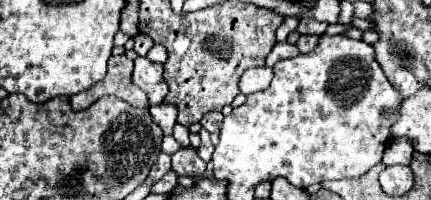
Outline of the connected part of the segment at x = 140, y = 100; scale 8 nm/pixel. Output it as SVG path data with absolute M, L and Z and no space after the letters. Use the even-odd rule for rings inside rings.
M126 55L110 57L106 77L98 85L92 85L88 91L82 91L82 93L76 93L74 97L70 97L72 109L82 111L82 109L90 107L94 101L98 101L104 95L114 95L118 99L124 99L132 107L148 109L150 103L148 103L146 93L140 91L132 83L132 69L134 69L134 61L128 59Z

